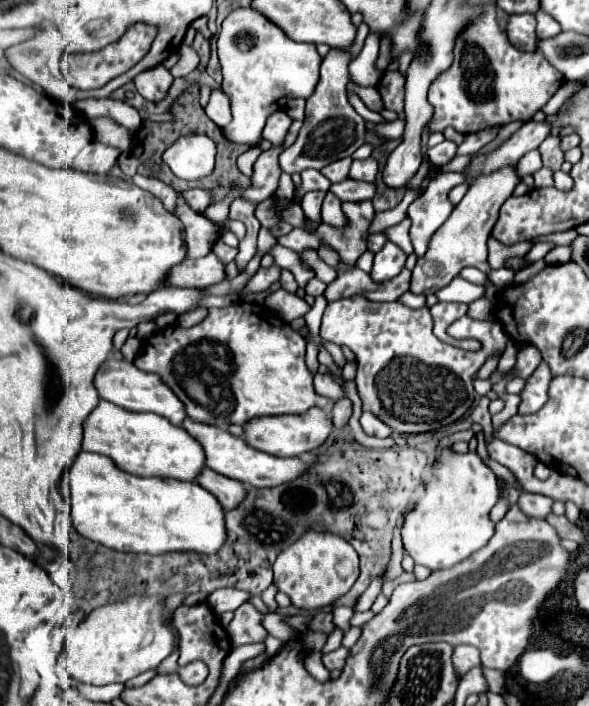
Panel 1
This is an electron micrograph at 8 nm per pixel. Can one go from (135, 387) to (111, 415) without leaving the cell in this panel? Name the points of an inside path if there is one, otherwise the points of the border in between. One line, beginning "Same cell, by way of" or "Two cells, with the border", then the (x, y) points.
Two cells, with the border (100, 399), (108, 400), (109, 402), (112, 402), (113, 404), (120, 406), (121, 408), (126, 408), (131, 412), (137, 412)

